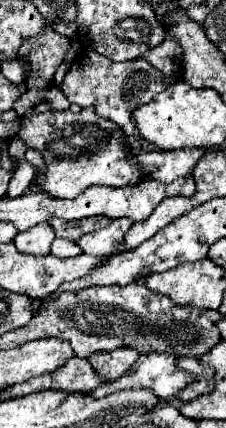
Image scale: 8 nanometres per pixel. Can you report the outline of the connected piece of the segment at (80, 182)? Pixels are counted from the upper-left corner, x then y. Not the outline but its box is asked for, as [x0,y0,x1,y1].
[18,108,206,198]

